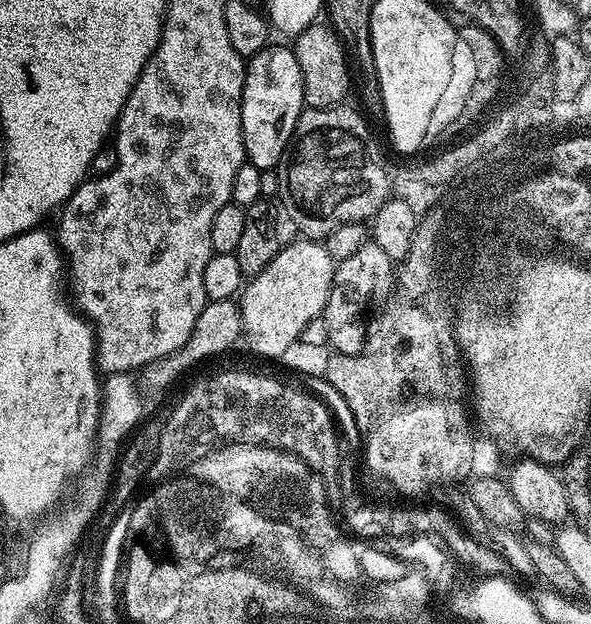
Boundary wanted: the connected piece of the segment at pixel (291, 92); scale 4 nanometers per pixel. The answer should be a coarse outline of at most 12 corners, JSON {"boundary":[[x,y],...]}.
{"boundary":[[270,44],[248,59],[245,156],[276,170],[304,109],[299,60]]}

